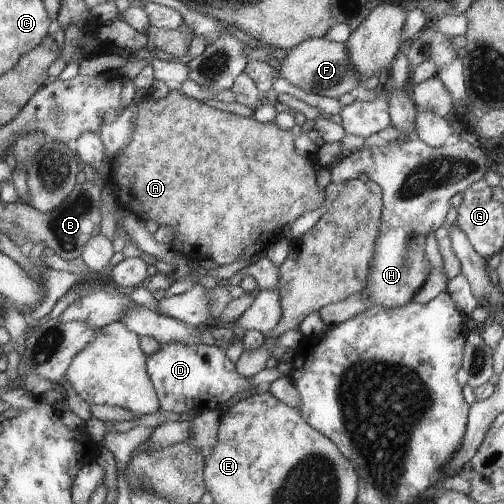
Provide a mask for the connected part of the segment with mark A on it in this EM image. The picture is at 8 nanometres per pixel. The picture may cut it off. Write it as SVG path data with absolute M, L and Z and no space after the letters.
M172 86L170 92L163 98L155 100L149 96L143 101L137 105L136 115L133 117L130 142L118 152L117 156L113 157L109 164L106 184L115 194L119 208L129 210L131 214L135 214L137 218L145 222L152 220L158 226L173 228L173 236L169 244L175 253L181 253L188 261L196 263L201 259L207 259L213 260L219 266L238 261L244 249L252 244L258 244L261 249L269 250L269 247L280 238L283 226L289 225L303 213L316 210L324 202L325 192L323 188L318 188L315 176L319 164L314 156L301 156L295 152L290 129L283 130L275 122L257 122L252 117L243 118L237 114L211 108L204 102L179 94L176 86Z

